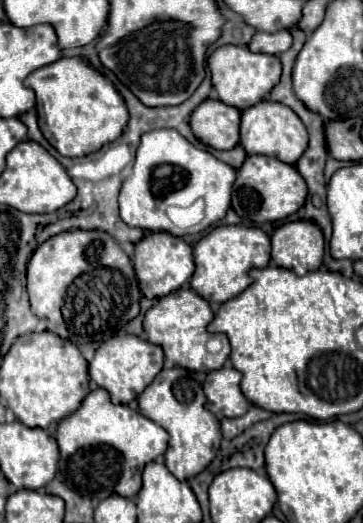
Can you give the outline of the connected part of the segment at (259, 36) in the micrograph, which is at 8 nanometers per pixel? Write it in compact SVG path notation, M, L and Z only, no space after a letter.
M277 31L277 33L255 33L249 49L253 53L269 53L269 55L281 55L291 47L293 39L289 31Z

